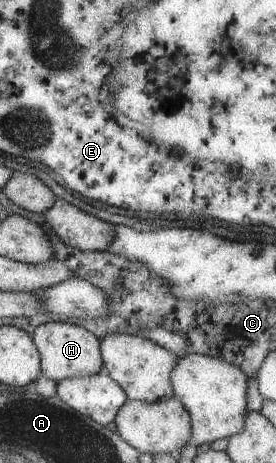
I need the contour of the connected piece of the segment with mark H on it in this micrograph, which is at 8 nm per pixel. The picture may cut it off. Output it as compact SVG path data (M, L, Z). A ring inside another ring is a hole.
M48 322L39 325L31 333L41 358L41 370L55 382L72 377L84 377L103 371L99 339L86 328L68 322Z

